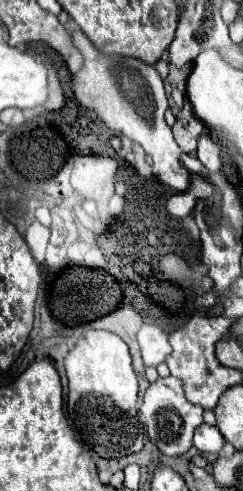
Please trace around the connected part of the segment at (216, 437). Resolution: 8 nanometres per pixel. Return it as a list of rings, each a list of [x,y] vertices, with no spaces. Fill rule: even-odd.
[[[202,423],[196,429],[194,447],[198,451],[202,451],[202,453],[218,453],[222,449],[222,445],[224,445],[224,437],[222,437],[222,433],[216,427]]]

